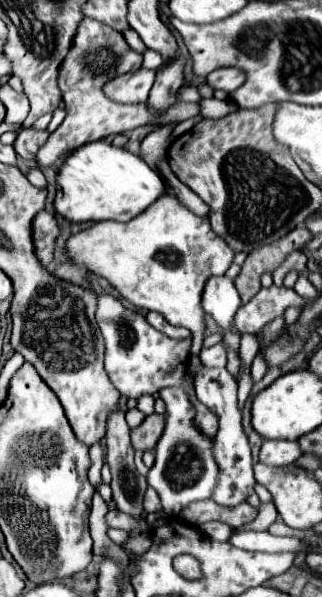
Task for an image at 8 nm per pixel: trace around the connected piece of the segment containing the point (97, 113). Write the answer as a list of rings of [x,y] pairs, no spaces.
[[[84,18],[78,26],[78,32],[76,32],[70,52],[66,54],[64,62],[60,64],[60,74],[58,74],[58,88],[60,88],[62,100],[66,104],[66,118],[50,134],[46,144],[38,150],[36,162],[40,166],[52,166],[64,154],[80,148],[86,142],[116,136],[116,134],[122,134],[122,132],[128,132],[128,130],[134,130],[134,128],[146,126],[146,124],[162,126],[162,124],[170,124],[170,122],[184,122],[188,118],[198,116],[198,104],[176,102],[162,114],[156,114],[148,104],[112,102],[104,94],[104,84],[120,74],[140,68],[140,64],[142,64],[142,54],[132,50],[118,30],[108,28],[92,18]]]

